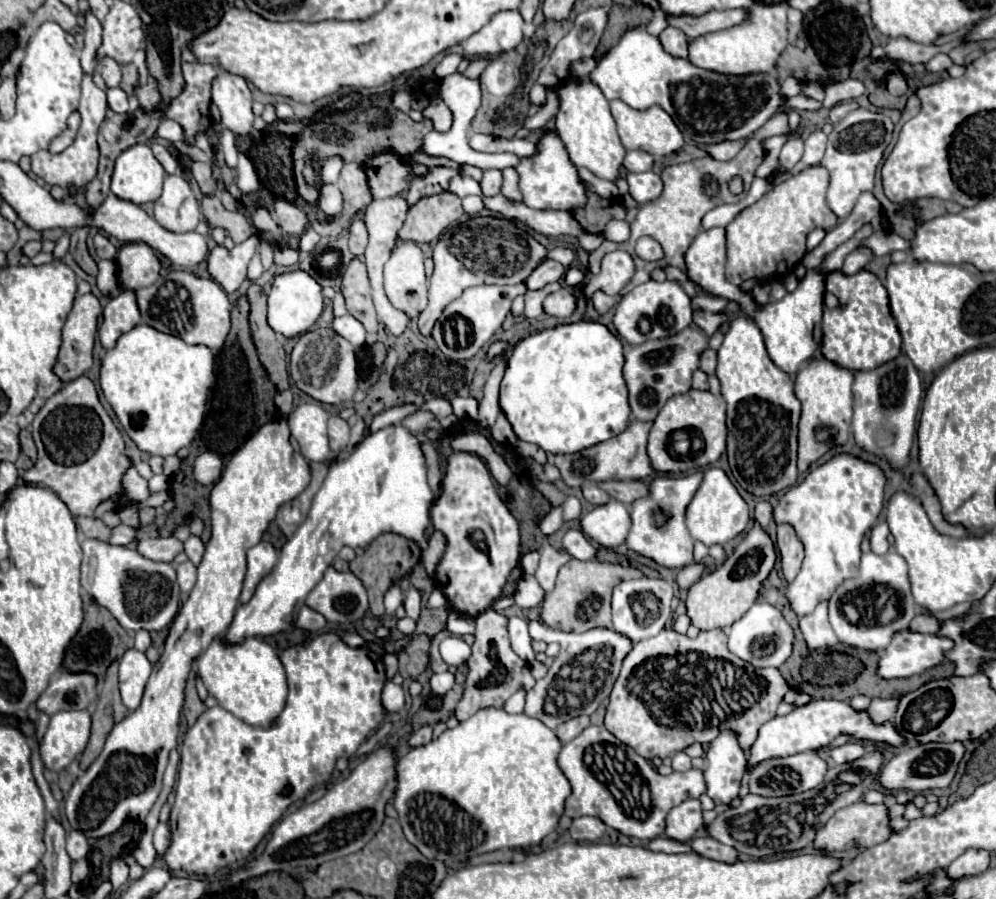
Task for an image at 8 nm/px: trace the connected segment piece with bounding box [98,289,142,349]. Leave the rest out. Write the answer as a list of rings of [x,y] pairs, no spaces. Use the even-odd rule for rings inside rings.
[[[122,289],[116,297],[110,297],[102,311],[102,325],[98,329],[104,349],[114,347],[116,339],[140,323],[140,311],[134,291]]]

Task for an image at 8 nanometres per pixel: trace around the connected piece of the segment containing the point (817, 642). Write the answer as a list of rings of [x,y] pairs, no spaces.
[[[828,601],[818,603],[818,607],[800,619],[800,629],[808,647],[812,649],[830,649],[838,643],[830,623],[828,623]]]

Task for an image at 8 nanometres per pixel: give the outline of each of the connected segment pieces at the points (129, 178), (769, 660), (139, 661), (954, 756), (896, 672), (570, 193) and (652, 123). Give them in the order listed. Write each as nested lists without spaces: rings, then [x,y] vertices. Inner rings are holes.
[[[134,145],[120,153],[112,173],[112,193],[136,205],[156,201],[162,193],[166,171],[148,145]]]
[[[756,601],[746,611],[746,615],[742,615],[742,619],[738,619],[730,627],[728,635],[728,649],[736,657],[752,663],[754,667],[780,667],[792,655],[792,643],[794,643],[794,629],[788,625],[784,615],[774,605],[760,601]]]
[[[128,649],[120,659],[120,695],[128,711],[136,711],[146,687],[146,681],[152,673],[152,663],[144,653]]]
[[[958,741],[956,743],[920,743],[916,747],[900,749],[888,763],[882,765],[880,785],[892,793],[900,789],[914,791],[914,793],[944,789],[952,783],[962,755],[964,755],[964,745]]]
[[[912,631],[896,633],[888,649],[880,655],[878,673],[884,679],[912,677],[942,663],[942,653],[952,649],[950,639],[936,635],[920,635]]]
[[[546,133],[538,143],[538,155],[520,159],[516,167],[520,175],[520,191],[522,203],[532,209],[560,209],[572,211],[574,207],[582,207],[586,203],[586,185],[578,179],[576,167],[570,161],[564,143],[556,133]]]
[[[616,99],[616,101],[610,101],[610,109],[612,109],[612,117],[616,121],[616,127],[618,127],[620,141],[626,149],[642,149],[654,157],[664,157],[664,155],[678,151],[684,145],[684,137],[682,137],[680,129],[672,121],[672,117],[658,105],[654,105],[646,111],[636,111],[636,109],[628,107],[624,101]]]

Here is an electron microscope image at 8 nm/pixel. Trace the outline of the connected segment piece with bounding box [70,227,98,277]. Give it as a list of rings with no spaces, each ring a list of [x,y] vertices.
[[[88,227],[82,229],[74,229],[70,235],[70,255],[74,257],[74,261],[92,277],[96,277],[98,269],[94,259],[90,257],[88,249],[86,249],[86,235],[88,235]]]

